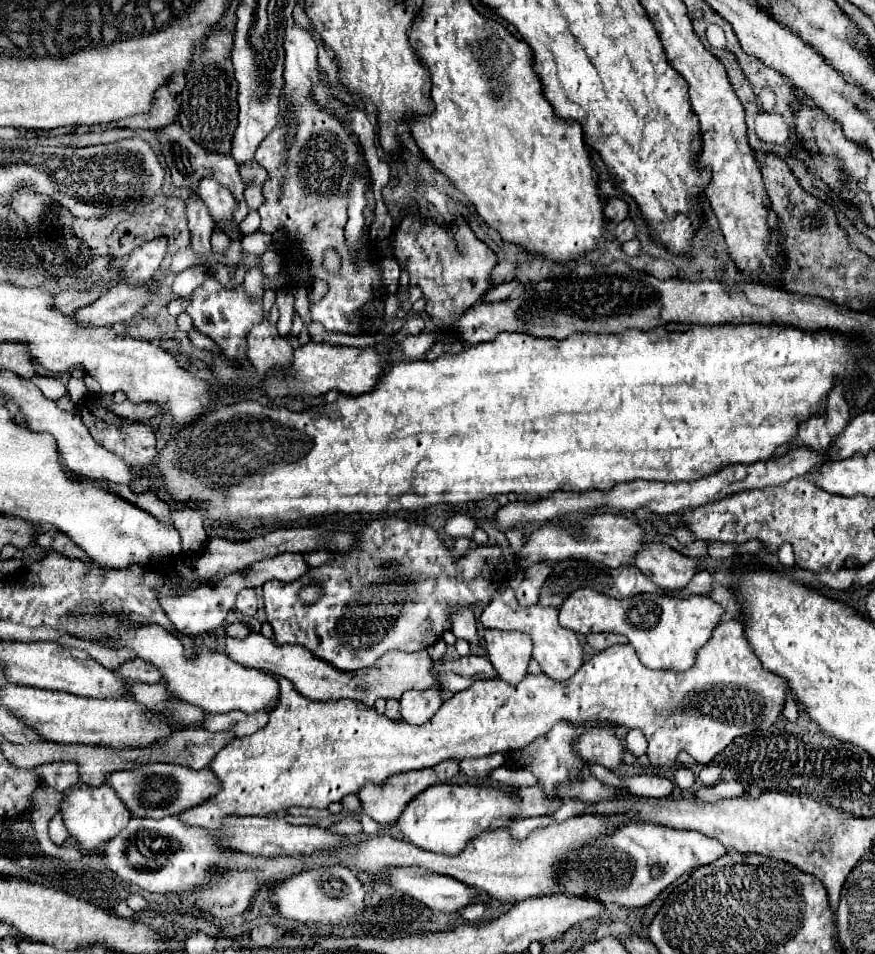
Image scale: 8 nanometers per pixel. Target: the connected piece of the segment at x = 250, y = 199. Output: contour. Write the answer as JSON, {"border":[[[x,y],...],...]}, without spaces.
{"border":[[[250,185],[244,191],[244,199],[248,205],[248,211],[256,211],[262,203],[262,185]]]}

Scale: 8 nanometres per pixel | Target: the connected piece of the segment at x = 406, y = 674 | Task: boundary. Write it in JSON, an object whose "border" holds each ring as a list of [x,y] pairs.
{"border":[[[250,633],[244,639],[226,637],[226,655],[244,665],[244,667],[256,667],[262,671],[272,671],[274,675],[282,675],[294,683],[294,689],[302,693],[308,699],[314,701],[340,701],[340,699],[352,699],[352,701],[364,701],[368,707],[374,707],[376,699],[400,699],[400,695],[408,689],[422,689],[422,687],[440,687],[436,677],[430,675],[430,663],[426,649],[416,653],[388,653],[380,661],[376,661],[372,667],[366,667],[364,671],[338,671],[330,663],[324,663],[322,659],[316,659],[316,655],[310,655],[300,645],[276,645],[272,639],[264,637],[262,633]]]}

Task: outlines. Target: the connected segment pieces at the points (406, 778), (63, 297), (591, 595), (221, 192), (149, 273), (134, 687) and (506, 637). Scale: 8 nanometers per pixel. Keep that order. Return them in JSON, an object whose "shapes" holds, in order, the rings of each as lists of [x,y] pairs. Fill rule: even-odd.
{"shapes":[[[[434,769],[408,771],[408,775],[396,775],[396,779],[380,783],[380,787],[372,787],[372,783],[368,783],[368,787],[358,793],[358,797],[366,815],[382,825],[394,825],[406,803],[412,801],[420,791],[436,783],[438,777]]],[[[94,287],[90,291],[76,291],[76,289],[66,289],[66,291],[60,291],[54,295],[54,307],[66,315],[66,313],[72,313],[80,307],[86,307],[90,305],[92,301],[96,301],[98,297],[102,295],[102,289]]],[[[576,589],[560,607],[560,625],[566,629],[572,629],[576,633],[588,635],[588,633],[620,633],[624,635],[630,645],[634,645],[640,661],[648,667],[648,669],[660,669],[660,671],[688,671],[694,663],[696,663],[696,655],[698,651],[704,647],[704,643],[710,639],[712,629],[718,625],[722,615],[722,607],[718,603],[714,603],[710,597],[704,595],[692,595],[688,599],[676,599],[676,597],[668,597],[668,595],[656,595],[656,593],[640,593],[640,595],[632,595],[626,599],[614,599],[608,595],[602,595],[594,589]]],[[[212,177],[200,181],[200,185],[198,185],[198,197],[208,207],[208,213],[214,219],[216,225],[230,221],[234,217],[236,207],[238,207],[234,203],[232,193],[226,187],[222,187],[218,181],[214,181]]],[[[156,237],[154,241],[144,243],[142,247],[134,249],[128,257],[128,261],[122,265],[126,273],[128,283],[142,283],[154,277],[158,271],[160,263],[164,261],[168,249],[168,239],[166,237]]],[[[126,681],[126,683],[130,685],[130,689],[128,689],[130,697],[140,701],[146,707],[154,707],[168,699],[168,691],[162,683],[158,683],[158,685],[144,685],[144,683],[132,683],[132,681]]],[[[484,631],[488,659],[494,665],[498,677],[506,683],[518,683],[526,675],[528,661],[532,657],[532,641],[520,631]]]]}

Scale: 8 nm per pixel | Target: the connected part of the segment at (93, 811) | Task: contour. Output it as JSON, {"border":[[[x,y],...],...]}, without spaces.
{"border":[[[78,787],[74,791],[70,791],[62,805],[60,805],[60,813],[64,817],[64,825],[68,829],[70,839],[88,853],[94,853],[98,849],[102,849],[108,839],[116,837],[130,821],[130,811],[124,807],[124,803],[120,803],[118,795],[110,789],[110,787]]]}

